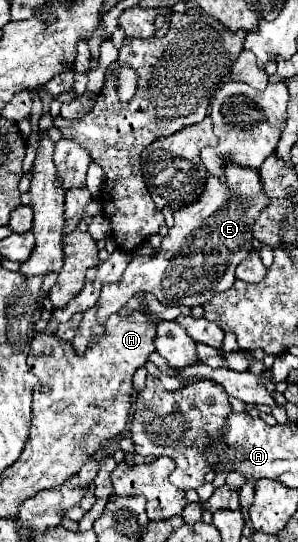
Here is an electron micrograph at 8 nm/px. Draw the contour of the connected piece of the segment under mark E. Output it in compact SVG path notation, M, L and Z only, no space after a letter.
M229 162L225 166L225 182L207 174L203 194L197 202L173 212L175 224L169 228L161 246L149 256L135 254L121 280L103 286L97 302L97 320L105 324L137 292L151 292L165 306L201 306L213 294L229 290L235 282L237 264L247 260L253 250L253 226L267 204L269 196L263 194L259 170Z

